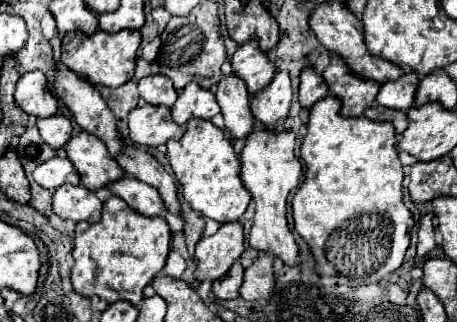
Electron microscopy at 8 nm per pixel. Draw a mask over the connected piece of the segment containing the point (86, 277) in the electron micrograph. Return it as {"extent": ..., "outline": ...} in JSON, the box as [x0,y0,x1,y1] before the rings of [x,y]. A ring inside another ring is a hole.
{"extent":[72,196,170,298],"outline":[[[112,196],[104,202],[102,210],[102,220],[96,224],[88,222],[78,222],[76,224],[76,236],[74,236],[74,266],[72,266],[72,286],[74,292],[86,298],[110,298],[110,292],[134,292],[142,294],[144,286],[150,284],[160,270],[166,264],[166,256],[170,252],[170,226],[166,224],[164,218],[146,218],[142,214],[136,214],[136,210],[130,210],[122,198]]]}

